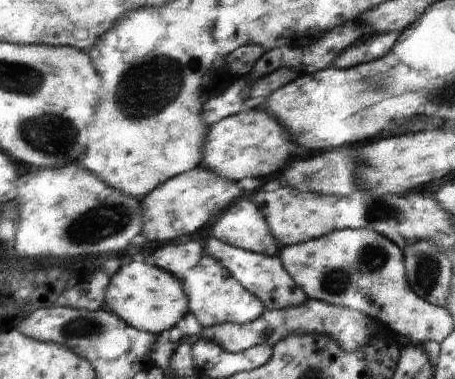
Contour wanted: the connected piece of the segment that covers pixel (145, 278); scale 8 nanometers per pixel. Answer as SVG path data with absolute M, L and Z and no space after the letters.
M132 261L127 266L121 266L119 272L111 277L105 292L105 307L137 330L162 335L190 312L188 293L180 281L176 275L169 274L169 271L157 265L149 266L144 261Z

